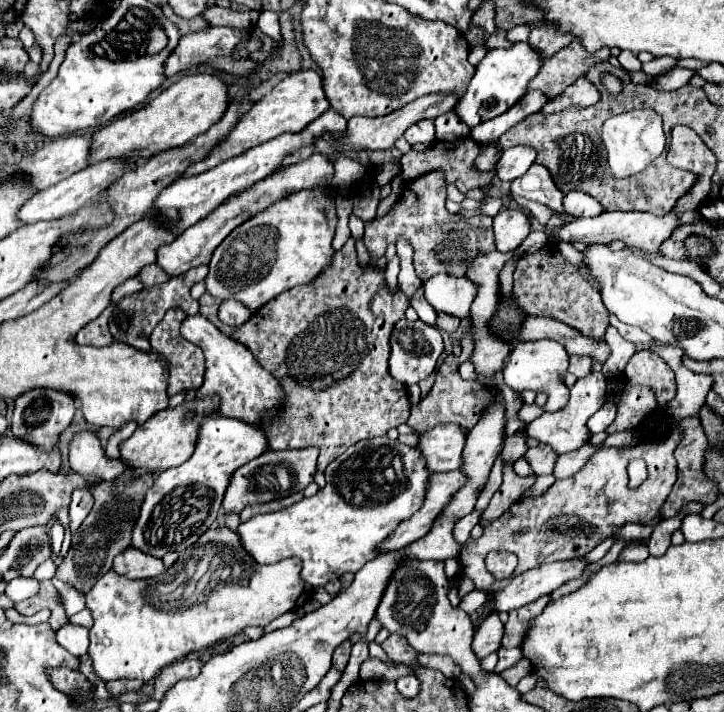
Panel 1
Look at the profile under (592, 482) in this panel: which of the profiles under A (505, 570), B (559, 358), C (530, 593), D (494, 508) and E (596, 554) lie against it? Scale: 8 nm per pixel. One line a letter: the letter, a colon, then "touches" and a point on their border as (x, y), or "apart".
A: touches (490, 571)
B: apart
C: touches (547, 562)
D: touches (503, 512)
E: touches (597, 545)

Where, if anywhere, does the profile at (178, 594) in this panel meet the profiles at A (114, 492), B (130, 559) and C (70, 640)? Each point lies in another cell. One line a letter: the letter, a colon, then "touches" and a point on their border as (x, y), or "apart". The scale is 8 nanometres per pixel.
A: touches (97, 580)
B: touches (136, 578)
C: touches (89, 641)

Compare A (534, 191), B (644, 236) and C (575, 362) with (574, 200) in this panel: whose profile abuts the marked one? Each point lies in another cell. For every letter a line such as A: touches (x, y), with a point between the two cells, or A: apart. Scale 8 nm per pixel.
A: touches (561, 203)
B: touches (591, 217)
C: apart

